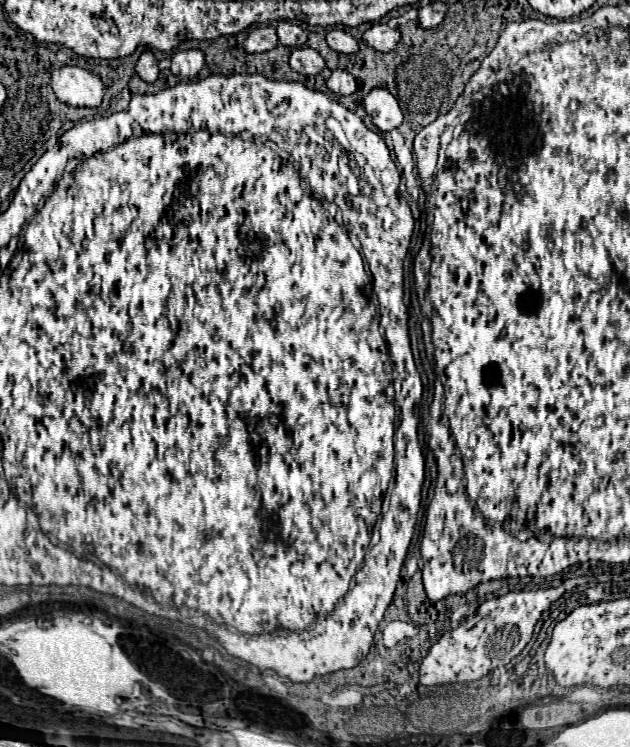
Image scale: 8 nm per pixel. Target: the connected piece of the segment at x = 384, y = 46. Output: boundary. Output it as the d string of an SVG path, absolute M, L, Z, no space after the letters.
M376 23L362 35L362 39L368 47L372 47L380 53L388 53L396 47L396 41L400 41L400 31L388 27L384 23Z

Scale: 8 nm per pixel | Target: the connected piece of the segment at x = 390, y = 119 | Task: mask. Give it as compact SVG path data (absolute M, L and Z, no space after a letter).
M372 89L364 97L364 109L382 133L396 129L402 123L402 111L398 107L398 101L386 89Z

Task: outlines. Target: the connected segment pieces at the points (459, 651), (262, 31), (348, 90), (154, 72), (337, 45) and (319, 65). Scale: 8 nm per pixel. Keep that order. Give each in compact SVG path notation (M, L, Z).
M552 589L538 591L510 591L502 597L484 601L474 617L466 617L456 629L444 633L422 659L418 679L422 685L470 683L488 675L492 669L508 665L530 641L536 621L542 611L556 599Z
M272 25L266 27L256 27L248 33L246 41L244 41L244 51L246 53L264 53L270 51L278 45L276 41L276 29Z
M340 69L332 71L332 75L326 79L326 85L336 95L352 95L358 89L356 79L348 71L340 71Z
M144 51L136 63L136 73L146 81L146 83L154 83L158 79L158 63L156 57L152 55L152 51Z
M342 29L328 31L326 33L326 43L336 53L346 53L348 55L348 53L356 53L358 51L358 41L350 33L346 33Z
M298 47L290 55L290 67L302 75L318 75L326 67L326 63L318 51L310 47Z

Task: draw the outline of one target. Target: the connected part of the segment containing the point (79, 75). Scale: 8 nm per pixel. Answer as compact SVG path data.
M62 67L52 71L52 89L58 101L72 107L98 107L104 97L100 77L82 67Z

